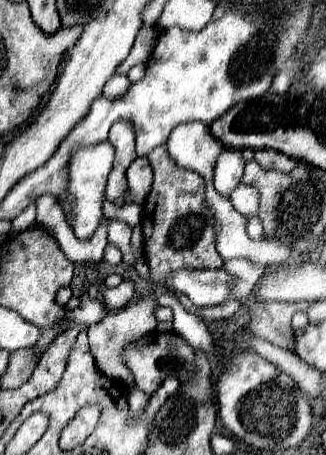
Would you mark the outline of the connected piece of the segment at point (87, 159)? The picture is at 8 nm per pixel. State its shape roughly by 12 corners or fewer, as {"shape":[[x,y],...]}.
{"shape":[[110,142],[76,148],[68,200],[60,202],[78,240],[102,222],[114,162]]}

